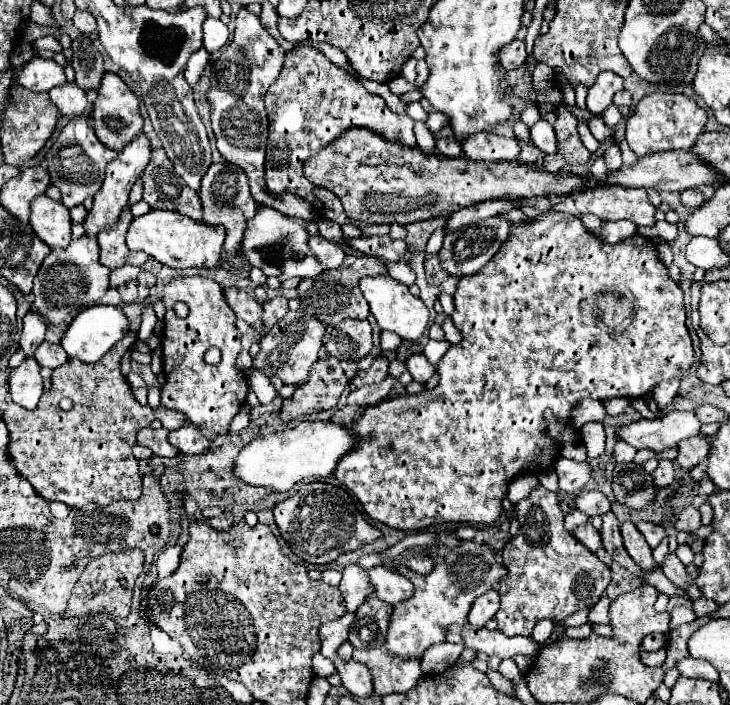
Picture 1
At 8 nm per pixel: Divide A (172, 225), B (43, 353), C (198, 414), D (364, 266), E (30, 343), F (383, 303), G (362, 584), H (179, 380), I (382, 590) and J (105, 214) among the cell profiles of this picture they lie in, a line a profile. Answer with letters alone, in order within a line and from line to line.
A
B
C H
D
E
F
G
I
J

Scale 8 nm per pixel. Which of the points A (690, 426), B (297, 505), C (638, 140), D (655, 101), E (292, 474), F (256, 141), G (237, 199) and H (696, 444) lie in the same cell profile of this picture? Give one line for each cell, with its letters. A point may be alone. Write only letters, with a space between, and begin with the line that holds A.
A
B
C D
E
F
G
H

